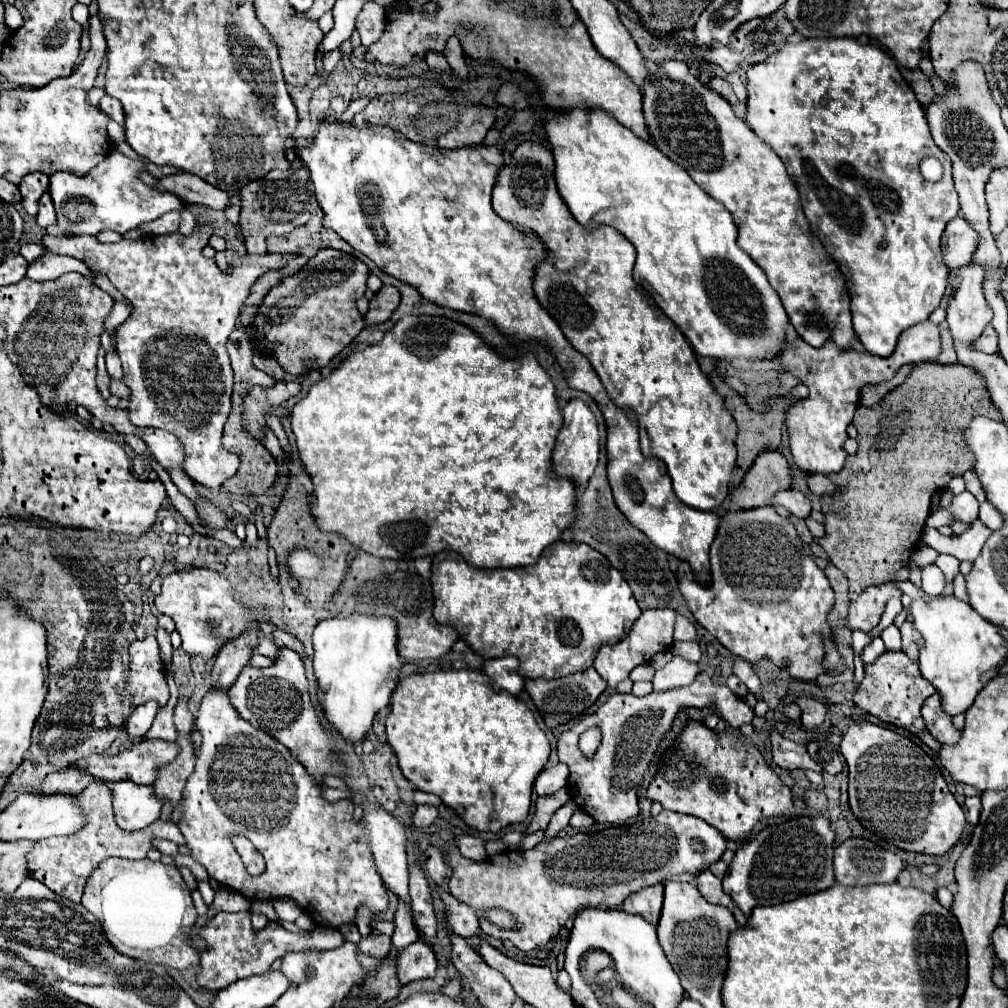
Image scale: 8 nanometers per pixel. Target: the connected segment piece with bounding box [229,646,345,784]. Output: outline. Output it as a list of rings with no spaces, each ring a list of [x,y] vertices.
[[[283,646],[279,658],[269,668],[245,666],[231,686],[229,698],[241,718],[249,720],[253,726],[259,726],[269,736],[281,740],[319,784],[323,784],[325,774],[341,776],[341,772],[345,770],[343,764],[335,760],[331,736],[323,730],[317,712],[311,706],[303,660],[297,652]]]

